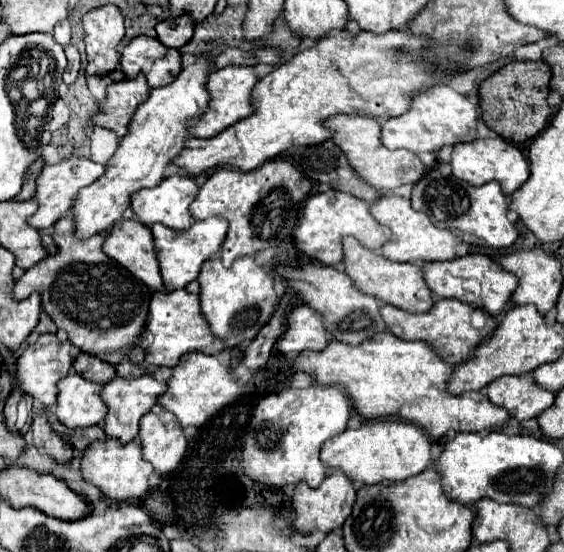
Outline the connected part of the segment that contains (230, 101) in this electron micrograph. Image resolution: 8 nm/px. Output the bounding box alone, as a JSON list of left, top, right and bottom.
[190,67,258,137]

